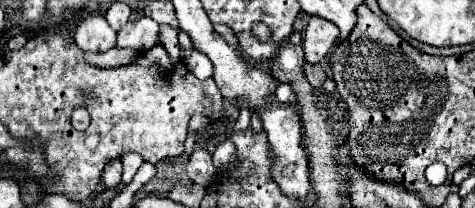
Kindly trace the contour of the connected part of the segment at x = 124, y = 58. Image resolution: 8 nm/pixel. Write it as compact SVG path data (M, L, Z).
M111 49L109 53L103 55L85 55L87 63L97 65L97 67L121 67L121 65L129 65L135 63L135 59L139 57L137 49Z

